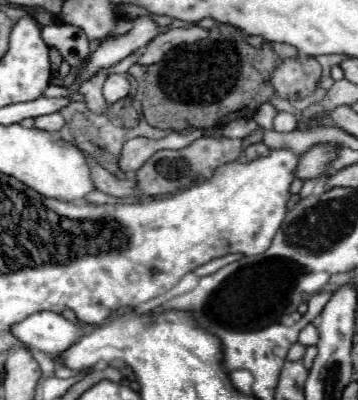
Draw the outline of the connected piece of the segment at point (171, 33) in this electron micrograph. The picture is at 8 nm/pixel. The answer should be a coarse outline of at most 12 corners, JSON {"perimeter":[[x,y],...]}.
{"perimeter":[[199,26],[169,28],[141,52],[137,64],[155,64],[169,50],[209,36]]}

